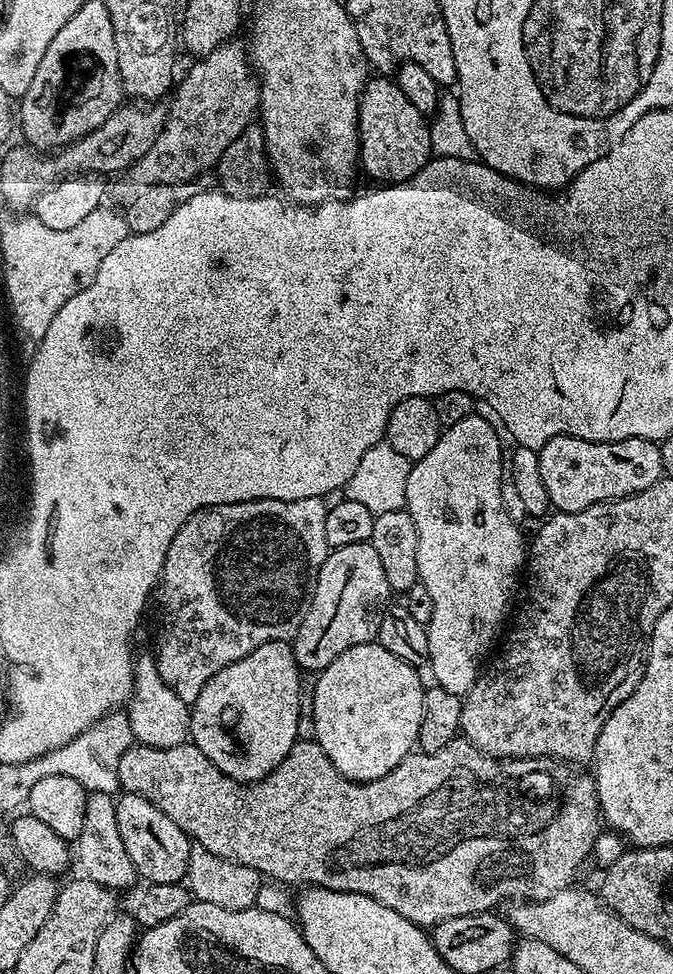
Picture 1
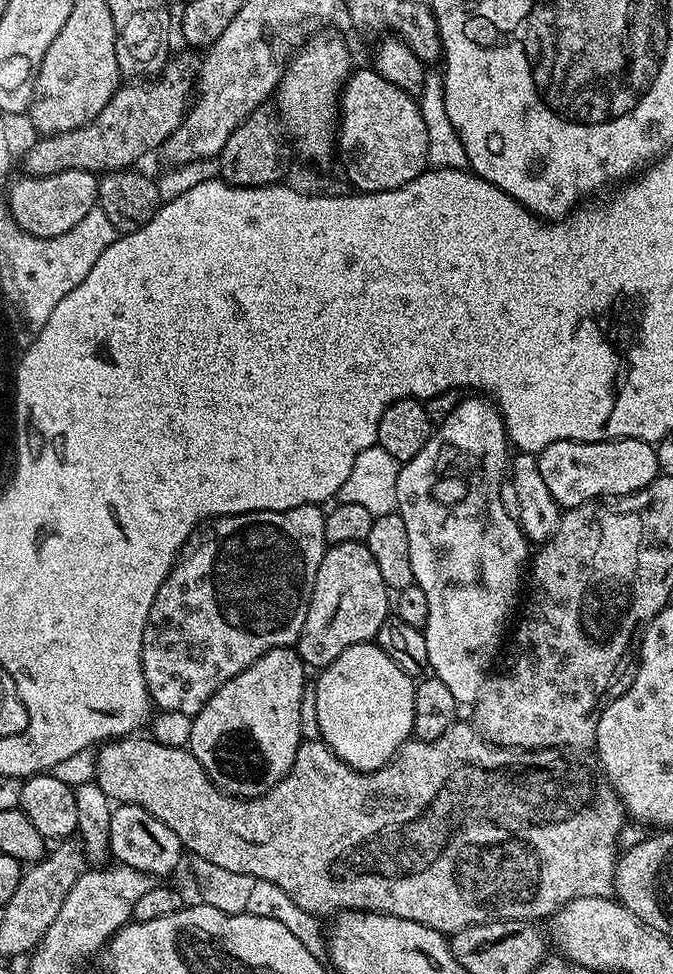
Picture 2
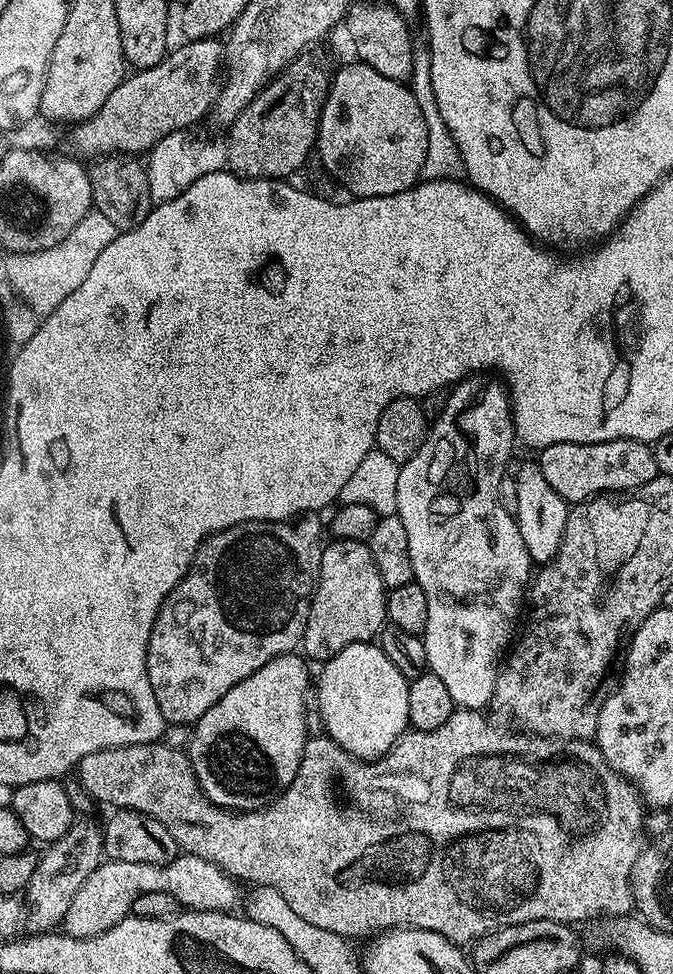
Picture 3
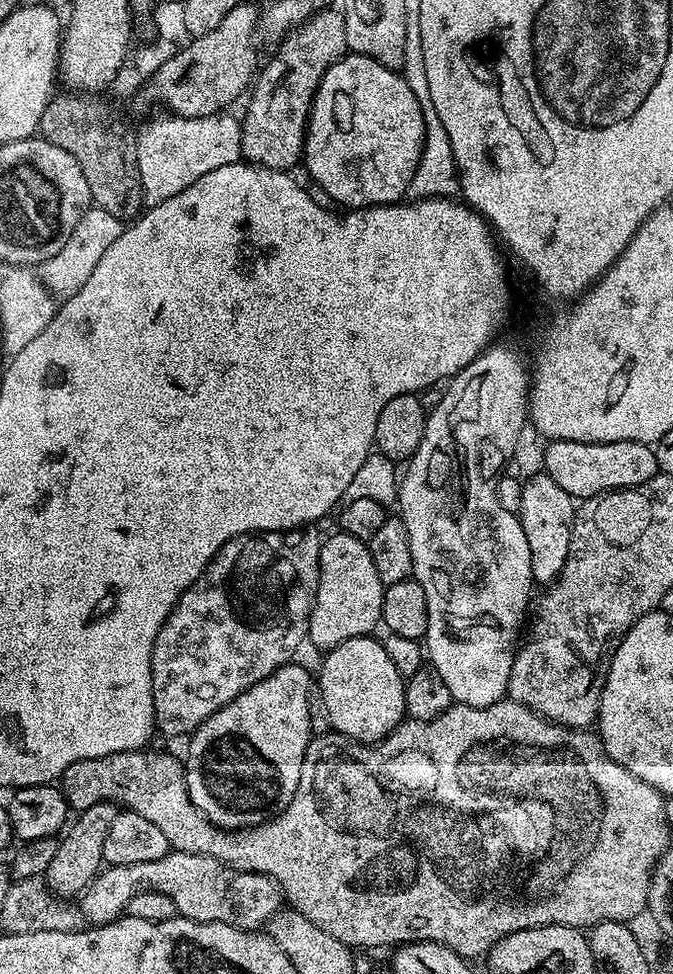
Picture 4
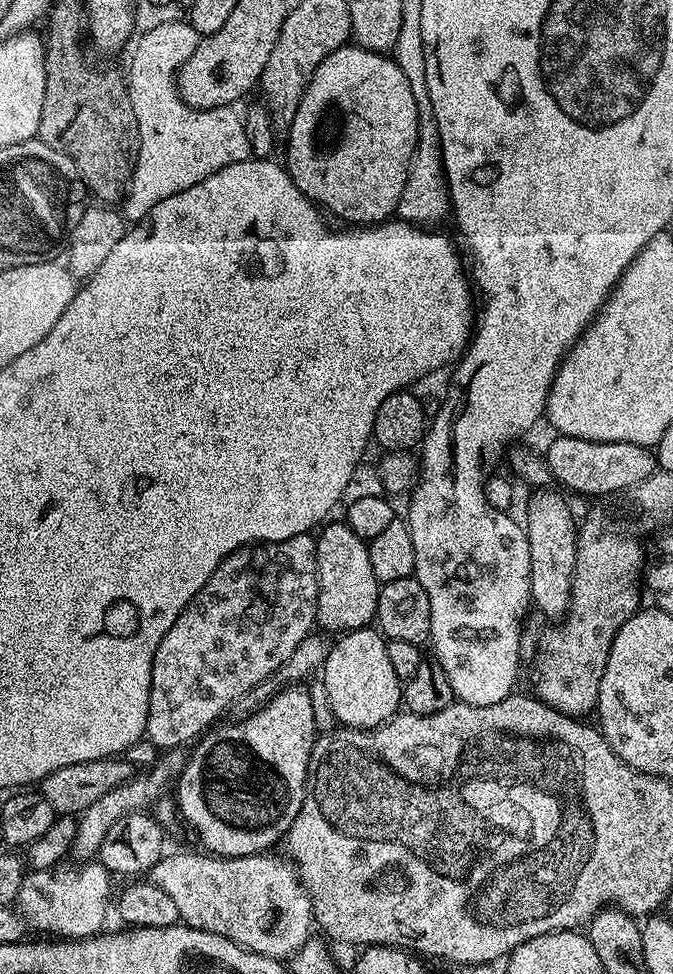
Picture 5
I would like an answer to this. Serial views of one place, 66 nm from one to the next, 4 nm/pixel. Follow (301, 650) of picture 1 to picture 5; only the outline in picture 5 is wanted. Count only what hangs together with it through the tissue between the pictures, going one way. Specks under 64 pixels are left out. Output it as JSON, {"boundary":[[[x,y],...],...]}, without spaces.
{"boundary":[[[328,522],[316,536],[316,561],[318,562],[318,602],[316,624],[325,633],[343,634],[369,627],[376,619],[380,583],[374,578],[370,554],[365,540],[358,538],[346,522]]]}

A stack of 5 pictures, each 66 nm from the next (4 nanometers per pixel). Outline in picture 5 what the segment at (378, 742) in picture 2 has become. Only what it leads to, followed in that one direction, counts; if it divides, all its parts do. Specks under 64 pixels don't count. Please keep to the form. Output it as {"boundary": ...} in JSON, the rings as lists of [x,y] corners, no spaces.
{"boundary":[[[372,626],[343,633],[337,640],[329,647],[322,669],[322,681],[337,721],[346,728],[379,728],[402,708],[402,682],[386,655],[388,640]]]}

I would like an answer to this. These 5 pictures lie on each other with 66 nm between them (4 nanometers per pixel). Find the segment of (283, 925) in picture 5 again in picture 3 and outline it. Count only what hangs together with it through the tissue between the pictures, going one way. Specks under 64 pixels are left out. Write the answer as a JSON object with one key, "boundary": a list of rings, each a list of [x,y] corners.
{"boundary":[[[180,854],[168,864],[147,864],[146,862],[122,862],[121,860],[105,859],[96,867],[94,874],[90,874],[90,878],[86,878],[86,882],[82,882],[82,890],[78,890],[78,894],[74,894],[74,902],[70,902],[70,910],[66,910],[62,928],[69,936],[97,936],[102,934],[106,930],[110,930],[110,926],[125,920],[134,906],[134,898],[138,898],[138,894],[143,892],[165,892],[173,896],[185,909],[194,912],[232,912],[239,909],[236,908],[239,904],[241,907],[240,888],[241,885],[232,877],[227,876],[221,868],[197,856]]]}

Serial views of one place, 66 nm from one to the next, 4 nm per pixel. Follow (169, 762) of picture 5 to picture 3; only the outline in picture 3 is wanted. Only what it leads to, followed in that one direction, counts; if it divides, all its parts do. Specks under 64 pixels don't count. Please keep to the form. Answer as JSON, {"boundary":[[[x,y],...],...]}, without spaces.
{"boundary":[[[77,819],[65,836],[43,850],[44,856],[42,852],[37,859],[34,878],[30,878],[26,889],[26,900],[30,905],[26,928],[32,934],[53,931],[63,921],[66,910],[70,910],[70,902],[74,902],[74,894],[82,890],[82,882],[86,882],[86,878],[90,878],[102,863],[104,834],[101,825],[92,820]]]}

